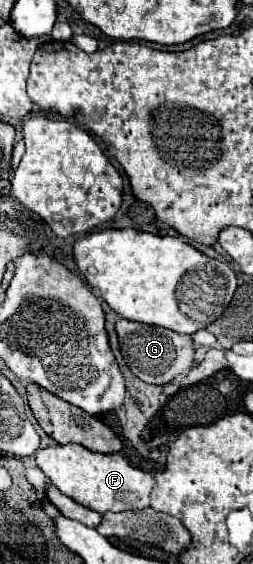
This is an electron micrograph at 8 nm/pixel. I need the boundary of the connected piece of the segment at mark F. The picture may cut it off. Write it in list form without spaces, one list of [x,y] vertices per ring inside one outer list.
[[[77,443],[67,445],[51,445],[39,449],[35,453],[39,469],[49,477],[49,481],[67,497],[75,499],[77,503],[99,511],[127,511],[127,509],[143,509],[149,507],[149,493],[153,489],[153,477],[140,468],[131,464],[121,455],[103,455],[89,451]]]

